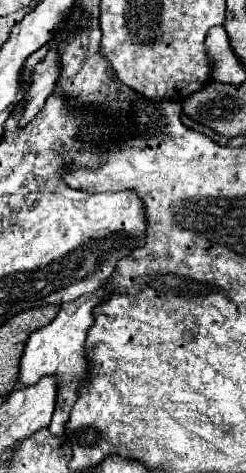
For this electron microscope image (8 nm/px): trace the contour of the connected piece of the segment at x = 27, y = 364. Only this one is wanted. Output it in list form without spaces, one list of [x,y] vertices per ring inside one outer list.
[[[101,287],[91,297],[81,295],[75,301],[61,303],[57,317],[49,325],[45,325],[43,329],[31,333],[31,337],[25,343],[21,363],[19,363],[21,387],[35,385],[43,375],[55,375],[55,379],[57,379],[57,405],[55,405],[55,415],[53,415],[51,425],[49,425],[49,431],[53,435],[65,433],[65,423],[69,421],[69,413],[71,413],[73,403],[77,401],[77,391],[79,391],[83,379],[87,377],[87,361],[85,361],[83,341],[87,339],[87,331],[93,325],[93,307],[105,299],[105,293],[111,293],[111,289]]]

